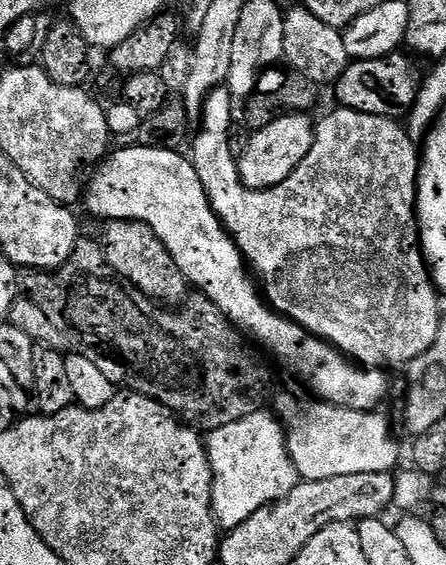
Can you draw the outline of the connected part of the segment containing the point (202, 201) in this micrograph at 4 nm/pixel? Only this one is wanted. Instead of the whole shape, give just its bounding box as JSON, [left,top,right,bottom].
[82,143,391,413]

